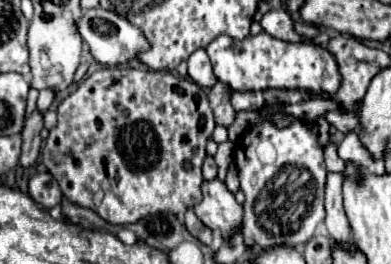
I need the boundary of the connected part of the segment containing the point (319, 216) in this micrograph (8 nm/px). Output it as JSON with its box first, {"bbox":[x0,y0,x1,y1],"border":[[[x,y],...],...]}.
{"bbox":[234,120,326,248],"border":[[[262,120],[236,142],[234,164],[240,174],[240,190],[246,196],[242,204],[246,246],[258,244],[270,248],[276,244],[306,244],[314,236],[314,228],[324,220],[326,184],[322,146],[310,130],[310,124],[294,120],[290,126],[278,128],[270,120]]]}

